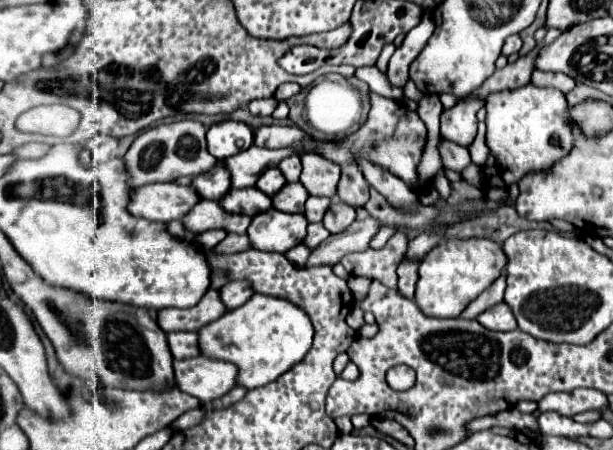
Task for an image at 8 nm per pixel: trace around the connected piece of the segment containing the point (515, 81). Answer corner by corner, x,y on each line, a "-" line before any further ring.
548,29
546,37
544,37
544,43
536,45
536,49
532,49
528,55
518,57
516,63
508,63
504,69
498,69
474,93
478,97
486,97
488,93
494,93
494,91
500,91
500,89
518,89
518,87
524,87
526,83
530,83
530,75
532,75
534,65
536,65
536,53
540,53
542,45
550,45
556,37
560,37
560,31
558,29

